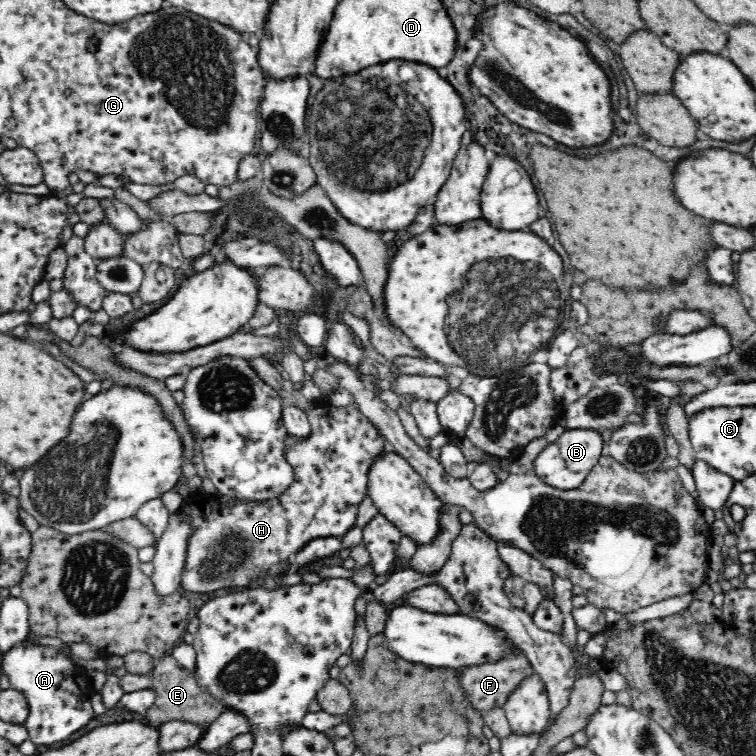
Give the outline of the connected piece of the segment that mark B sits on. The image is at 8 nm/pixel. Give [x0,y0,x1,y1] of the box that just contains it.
[532,429,605,490]

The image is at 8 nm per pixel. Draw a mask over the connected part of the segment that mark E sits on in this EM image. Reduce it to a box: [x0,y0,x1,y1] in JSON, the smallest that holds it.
[142,652,223,728]

